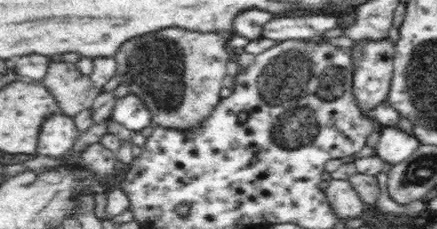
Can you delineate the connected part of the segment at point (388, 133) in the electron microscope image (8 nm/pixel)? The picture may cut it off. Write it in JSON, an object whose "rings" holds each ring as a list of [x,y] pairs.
{"rings":[[[382,127],[379,132],[376,154],[382,161],[392,166],[408,160],[421,144],[416,136],[408,135],[397,127]]]}

